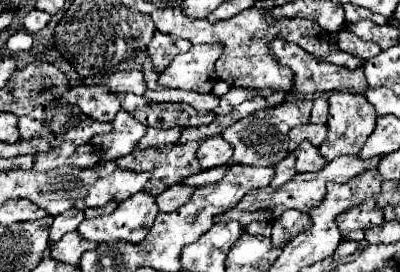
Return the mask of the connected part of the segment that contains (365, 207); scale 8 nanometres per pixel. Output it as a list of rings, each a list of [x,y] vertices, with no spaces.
[[[374,201],[356,205],[356,207],[340,213],[340,217],[338,217],[338,227],[340,227],[342,235],[346,235],[354,229],[370,229],[376,225],[384,225],[384,213],[380,209],[376,209]]]

